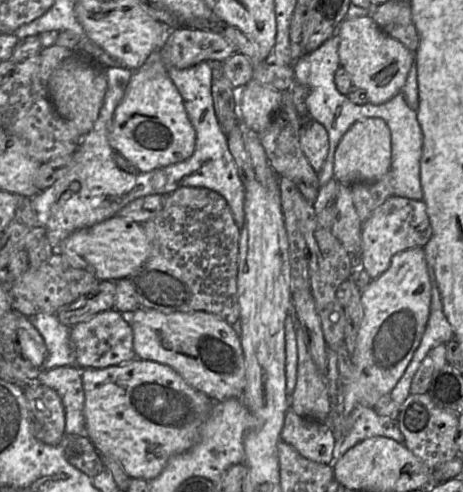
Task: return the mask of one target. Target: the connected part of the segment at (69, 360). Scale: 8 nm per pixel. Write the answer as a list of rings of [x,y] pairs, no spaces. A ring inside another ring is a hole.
[[[38,314],[30,318],[46,347],[40,372],[58,366],[77,366],[76,354],[70,339],[71,327],[62,324],[56,314]]]

